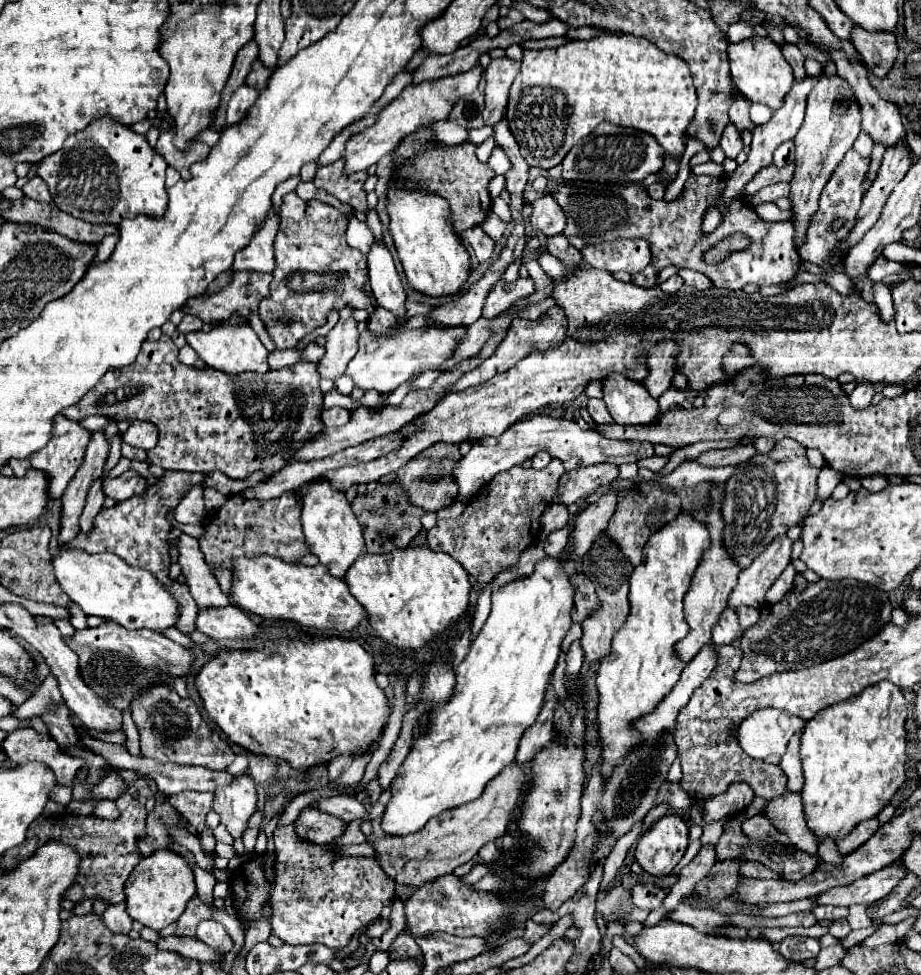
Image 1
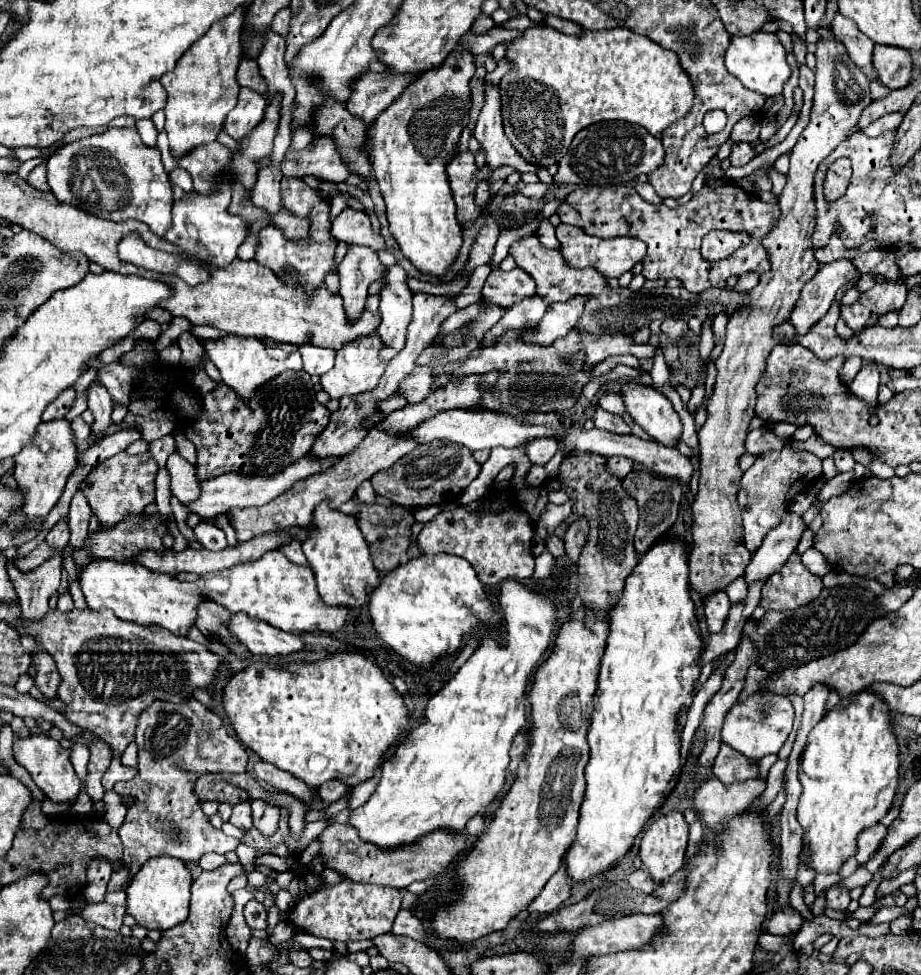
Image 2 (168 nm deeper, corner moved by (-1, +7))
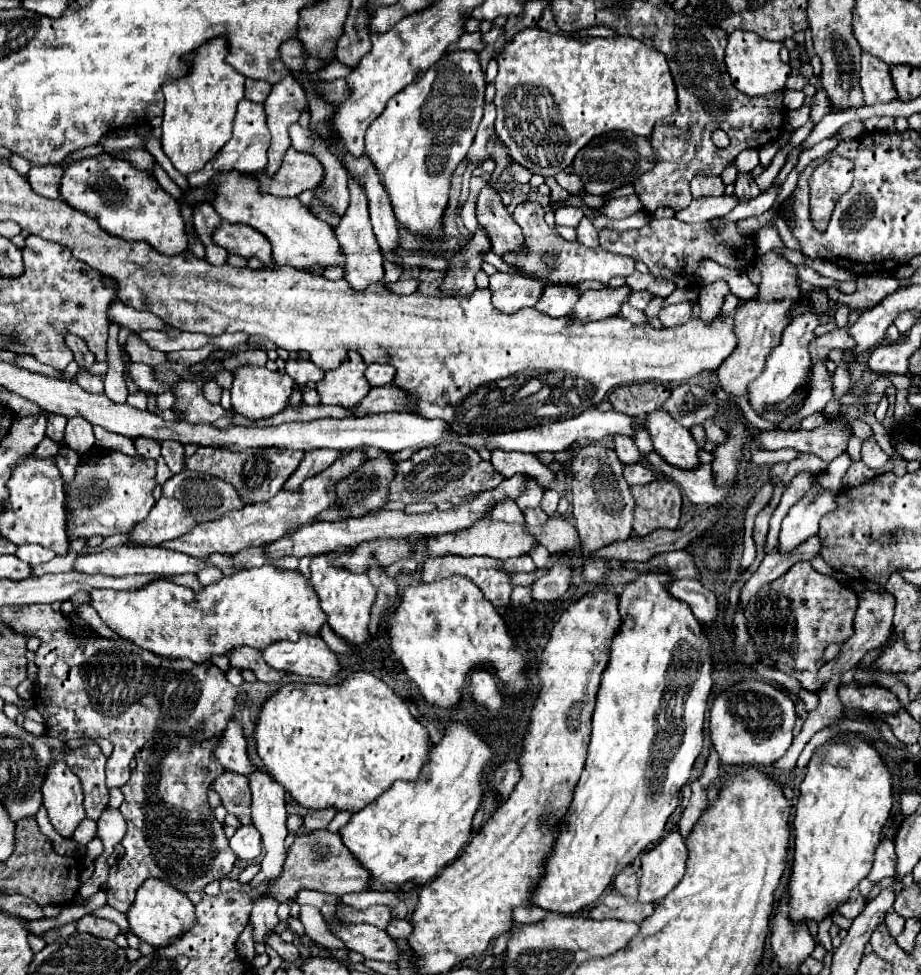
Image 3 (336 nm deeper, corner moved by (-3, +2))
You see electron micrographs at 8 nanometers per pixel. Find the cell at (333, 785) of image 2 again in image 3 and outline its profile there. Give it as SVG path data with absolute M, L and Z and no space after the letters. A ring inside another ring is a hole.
M320 809L320 811L312 811L310 815L304 817L304 827L308 831L316 831L316 829L326 829L328 823L334 819L336 809Z

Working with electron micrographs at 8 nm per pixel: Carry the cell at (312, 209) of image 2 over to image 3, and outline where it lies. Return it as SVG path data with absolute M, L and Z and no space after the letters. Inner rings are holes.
M222 219L220 225L212 233L212 241L218 247L224 247L228 253L234 253L234 255L240 255L246 259L258 257L266 265L272 263L272 257L270 257L272 247L270 247L268 239L248 225L228 223Z

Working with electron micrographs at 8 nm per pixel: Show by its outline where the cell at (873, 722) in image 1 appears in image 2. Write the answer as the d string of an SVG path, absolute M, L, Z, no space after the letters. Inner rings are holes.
M872 690L852 694L842 708L828 710L814 726L798 774L804 788L798 802L798 822L804 828L804 862L810 868L838 872L842 862L856 854L856 836L880 822L892 808L898 788L898 754L890 710Z

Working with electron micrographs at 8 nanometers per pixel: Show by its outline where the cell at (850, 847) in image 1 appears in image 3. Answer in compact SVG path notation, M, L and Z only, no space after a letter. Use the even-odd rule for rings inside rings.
M882 839L878 849L876 849L876 855L874 855L874 867L868 875L868 879L872 883L884 879L884 877L892 877L896 875L896 853L894 853L894 843L888 841L888 839Z

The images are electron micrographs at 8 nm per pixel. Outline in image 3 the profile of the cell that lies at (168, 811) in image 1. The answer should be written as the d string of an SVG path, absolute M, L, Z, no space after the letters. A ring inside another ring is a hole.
M168 733L136 755L136 769L122 787L124 803L120 805L128 823L128 833L122 839L126 853L110 867L104 889L110 907L126 913L134 903L134 893L150 877L190 893L202 891L208 883L220 881L232 871L236 855L224 835L224 825L216 821L206 799L210 783L224 773L224 767L214 757L216 745L218 737L192 745L190 739Z

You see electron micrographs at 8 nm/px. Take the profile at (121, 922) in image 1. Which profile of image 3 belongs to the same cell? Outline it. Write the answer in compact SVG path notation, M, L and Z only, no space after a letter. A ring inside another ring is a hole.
M84 915L76 923L76 931L78 933L90 933L90 935L96 935L100 939L116 939L116 935L120 933L120 927L112 921L98 919L98 917L92 917L92 915Z

